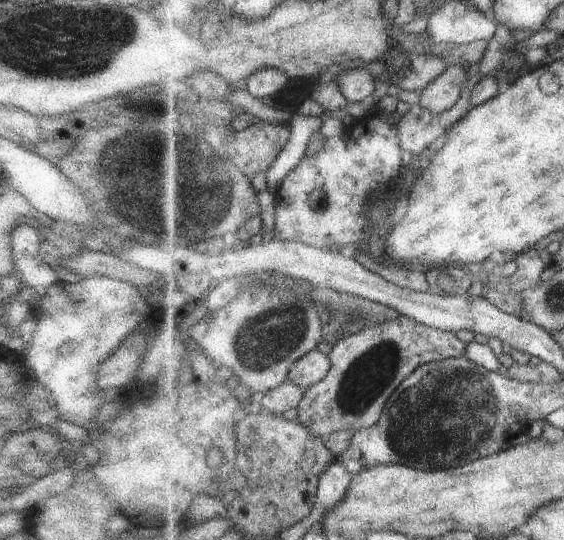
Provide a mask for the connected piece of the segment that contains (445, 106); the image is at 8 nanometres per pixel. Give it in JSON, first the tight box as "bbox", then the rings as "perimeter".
{"bbox":[418,64,472,113],"perimeter":[[[463,64],[449,66],[421,91],[418,104],[429,111],[445,113],[461,99],[461,83],[467,81],[472,71],[465,70]]]}

